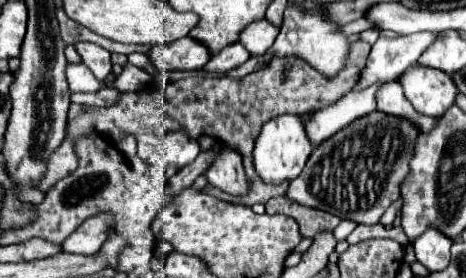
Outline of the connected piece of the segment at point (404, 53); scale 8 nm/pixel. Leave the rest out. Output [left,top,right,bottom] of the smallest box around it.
[359,32,437,86]

